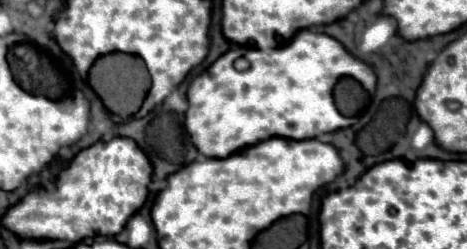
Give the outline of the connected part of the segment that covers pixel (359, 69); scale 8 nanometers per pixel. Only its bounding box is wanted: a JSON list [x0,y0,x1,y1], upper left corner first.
[185,30,376,158]

